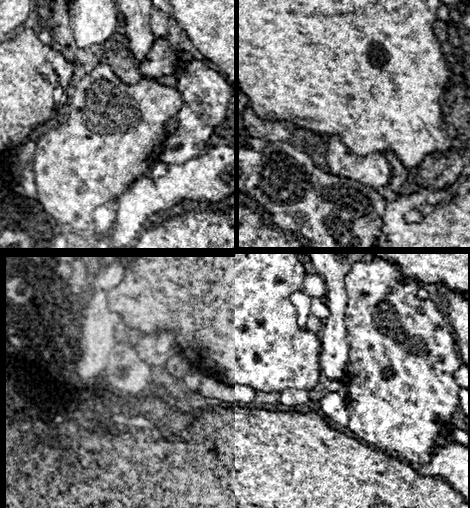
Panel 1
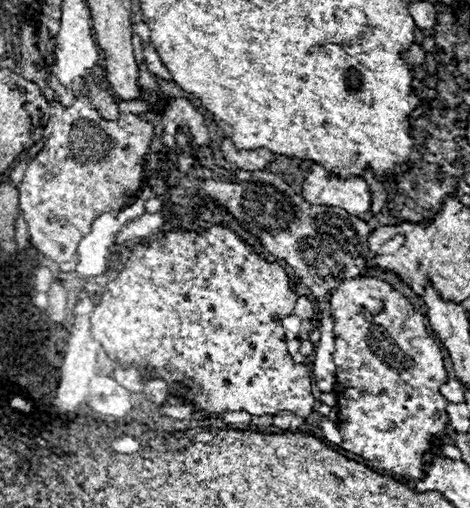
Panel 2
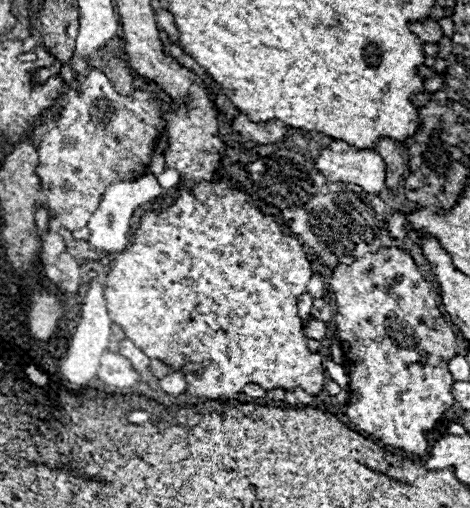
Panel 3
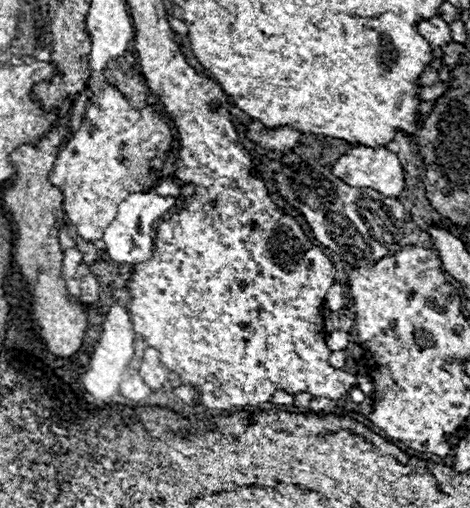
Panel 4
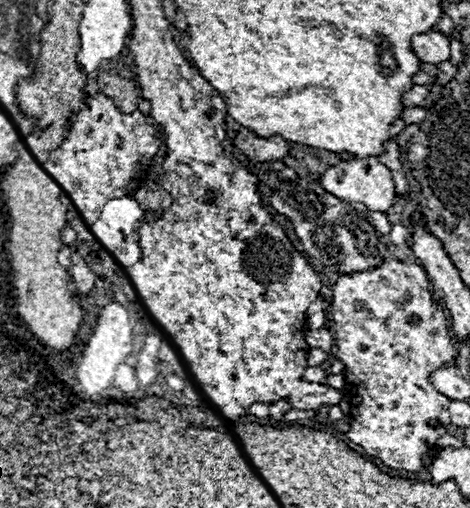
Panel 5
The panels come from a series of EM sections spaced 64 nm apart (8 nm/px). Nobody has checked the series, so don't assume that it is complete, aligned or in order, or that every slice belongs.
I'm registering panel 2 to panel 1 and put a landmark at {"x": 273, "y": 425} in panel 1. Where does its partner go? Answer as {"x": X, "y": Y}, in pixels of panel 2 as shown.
{"x": 267, "y": 449}

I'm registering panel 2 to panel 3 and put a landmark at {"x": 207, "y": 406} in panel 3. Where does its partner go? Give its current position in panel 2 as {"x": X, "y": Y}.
{"x": 197, "y": 431}

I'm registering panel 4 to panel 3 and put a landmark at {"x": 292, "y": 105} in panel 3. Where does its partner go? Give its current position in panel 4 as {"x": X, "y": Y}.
{"x": 309, "y": 113}

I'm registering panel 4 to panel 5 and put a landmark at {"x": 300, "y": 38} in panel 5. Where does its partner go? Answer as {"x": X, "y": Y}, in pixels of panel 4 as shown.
{"x": 297, "y": 27}

